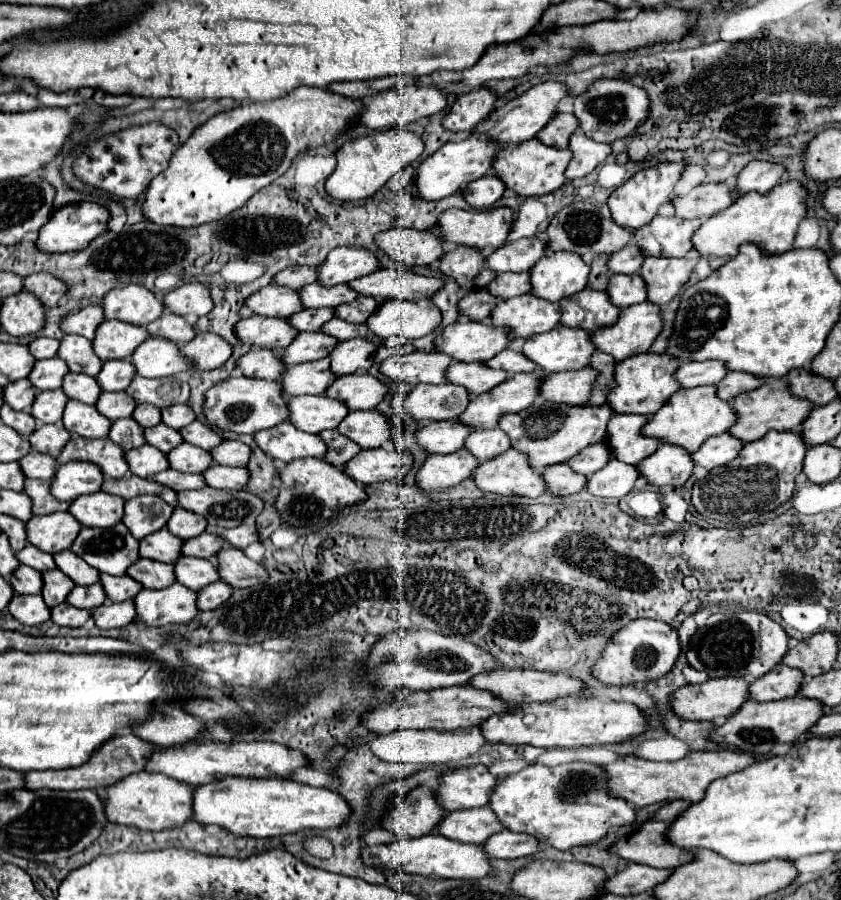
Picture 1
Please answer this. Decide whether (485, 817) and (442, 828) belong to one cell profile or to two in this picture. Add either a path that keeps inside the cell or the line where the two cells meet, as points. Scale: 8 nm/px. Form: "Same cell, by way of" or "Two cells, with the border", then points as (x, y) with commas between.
Same cell, by way of (447, 825)

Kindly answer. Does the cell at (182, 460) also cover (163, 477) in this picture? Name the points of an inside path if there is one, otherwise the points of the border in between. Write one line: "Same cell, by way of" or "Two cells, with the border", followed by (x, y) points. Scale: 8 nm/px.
Two cells, with the border (170, 467), (174, 468), (175, 470), (179, 470), (179, 472), (199, 474), (203, 473)

